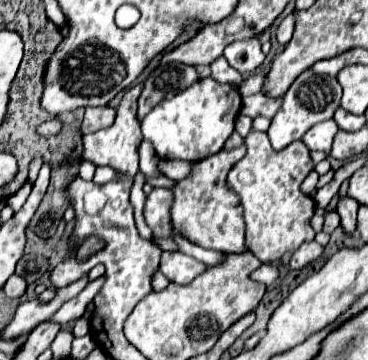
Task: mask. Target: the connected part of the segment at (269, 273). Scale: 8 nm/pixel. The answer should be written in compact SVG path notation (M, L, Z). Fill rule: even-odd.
M262 263L254 273L250 275L252 281L258 281L258 283L264 283L264 285L272 285L276 279L278 279L278 269L268 265L268 263Z

